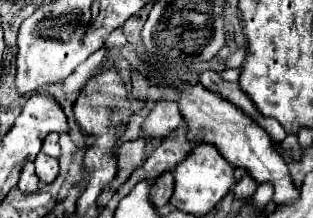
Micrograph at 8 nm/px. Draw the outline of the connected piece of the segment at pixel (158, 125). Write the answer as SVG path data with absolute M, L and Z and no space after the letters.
M164 101L164 103L158 103L148 113L148 117L140 125L140 129L142 129L142 137L152 139L152 141L162 141L168 133L172 133L182 123L184 123L184 119L180 119L180 111L178 111L176 103Z

